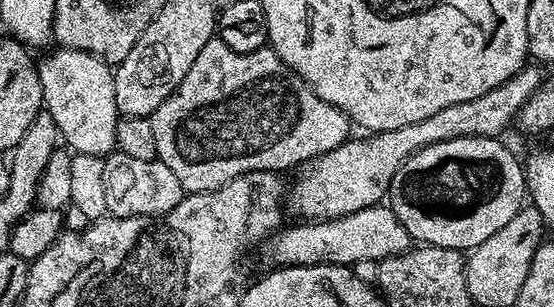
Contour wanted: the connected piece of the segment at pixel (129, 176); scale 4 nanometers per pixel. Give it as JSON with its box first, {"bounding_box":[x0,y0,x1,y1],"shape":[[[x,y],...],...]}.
{"bounding_box":[103,152,184,218],"shape":[[[114,152],[105,159],[103,166],[106,213],[115,218],[155,218],[157,214],[166,214],[176,208],[176,204],[180,204],[184,196],[180,180],[172,176],[172,168],[160,161],[136,160],[133,156]]]}

